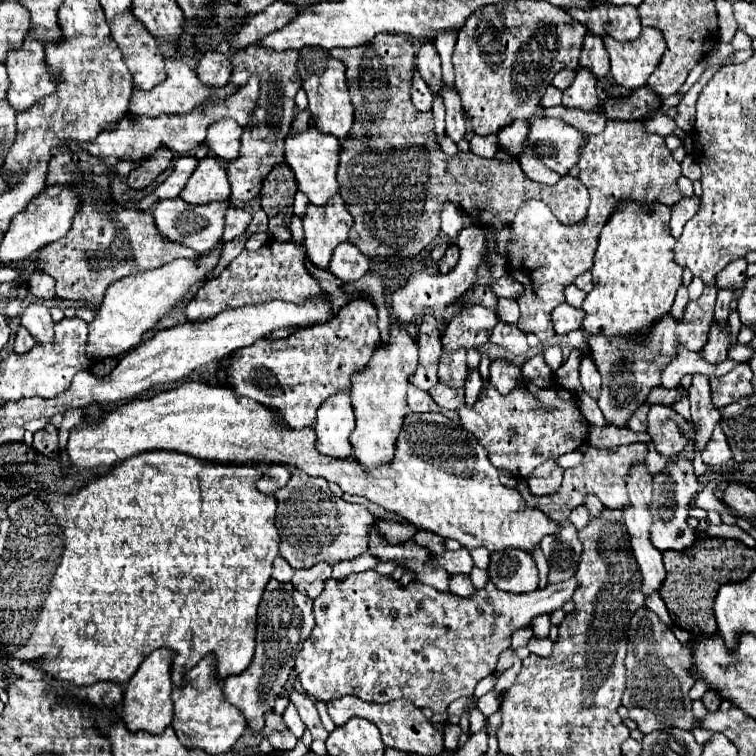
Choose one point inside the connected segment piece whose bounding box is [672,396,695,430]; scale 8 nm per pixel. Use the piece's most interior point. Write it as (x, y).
(682, 406)

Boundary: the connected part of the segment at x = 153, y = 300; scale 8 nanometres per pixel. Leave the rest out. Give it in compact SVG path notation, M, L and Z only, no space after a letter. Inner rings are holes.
M220 241L208 255L200 255L196 261L192 259L176 259L158 269L136 273L112 283L104 295L104 301L98 309L96 319L88 325L88 347L86 353L90 359L106 359L132 351L140 345L142 335L146 335L160 319L164 319L170 311L178 309L190 287L204 283L212 271L216 269L222 257L224 241Z

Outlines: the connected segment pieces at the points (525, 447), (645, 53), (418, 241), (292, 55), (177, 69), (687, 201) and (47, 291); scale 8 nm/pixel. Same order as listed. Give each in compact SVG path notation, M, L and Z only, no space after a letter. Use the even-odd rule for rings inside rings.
M554 375L546 387L516 387L506 395L498 393L498 389L488 379L486 387L482 387L476 403L462 405L460 409L456 409L456 413L460 417L462 427L468 429L472 435L476 435L478 441L484 445L484 449L488 453L488 461L492 461L492 465L496 465L496 469L506 469L508 473L512 473L518 479L528 477L528 473L532 473L542 461L558 459L564 453L574 451L588 437L588 423L578 409L576 395L572 395L570 391L556 385Z
M642 27L642 35L636 41L612 41L604 37L604 47L610 55L610 73L618 85L628 89L642 87L656 69L666 45L660 29Z
M380 33L368 45L336 47L330 53L346 63L348 89L356 109L352 137L342 141L338 165L340 193L354 217L348 241L368 257L418 255L440 231L440 209L444 201L452 201L458 209L476 217L473 225L482 228L492 225L496 215L502 217L502 223L511 224L520 205L528 199L546 201L564 225L576 225L586 217L588 189L576 177L566 175L552 187L536 183L524 175L518 159L504 149L502 157L494 155L492 159L474 153L448 157L434 141L432 111L418 111L410 103L416 49L406 37ZM464 163L474 165L466 171L466 187Z
M252 44L242 49L230 58L232 64L231 82L237 86L244 86L252 75L260 77L260 105L256 105L252 119L252 129L244 129L242 133L242 147L240 157L228 163L228 181L232 187L230 203L234 209L246 209L246 205L258 197L262 179L272 171L274 165L284 161L284 137L292 125L296 103L294 95L300 89L300 75L297 61L299 53L296 50L276 52L268 47Z
M166 57L166 71L168 71L168 77L164 83L156 85L154 89L150 91L144 91L144 89L134 89L132 91L132 97L130 97L130 103L128 103L128 111L132 115L146 115L146 117L158 117L158 115L180 115L180 113L188 113L192 111L196 105L200 105L206 97L228 97L236 91L236 87L232 83L228 83L226 87L220 87L220 89L212 89L212 87L206 87L198 77L196 73L184 65L180 59L176 57Z
M682 197L676 205L672 205L672 219L670 219L670 229L674 237L680 237L684 223L698 211L698 197Z
M32 271L30 273L30 277L28 277L28 289L38 299L50 299L50 297L56 295L54 279L48 273L42 273L42 271Z

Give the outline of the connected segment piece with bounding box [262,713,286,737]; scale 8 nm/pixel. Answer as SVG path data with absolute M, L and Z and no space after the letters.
M268 713L268 717L266 717L266 725L264 725L264 729L262 729L262 735L266 737L270 731L280 731L280 729L286 729L286 725L284 725L284 721L282 721L282 715L276 715L276 713Z

